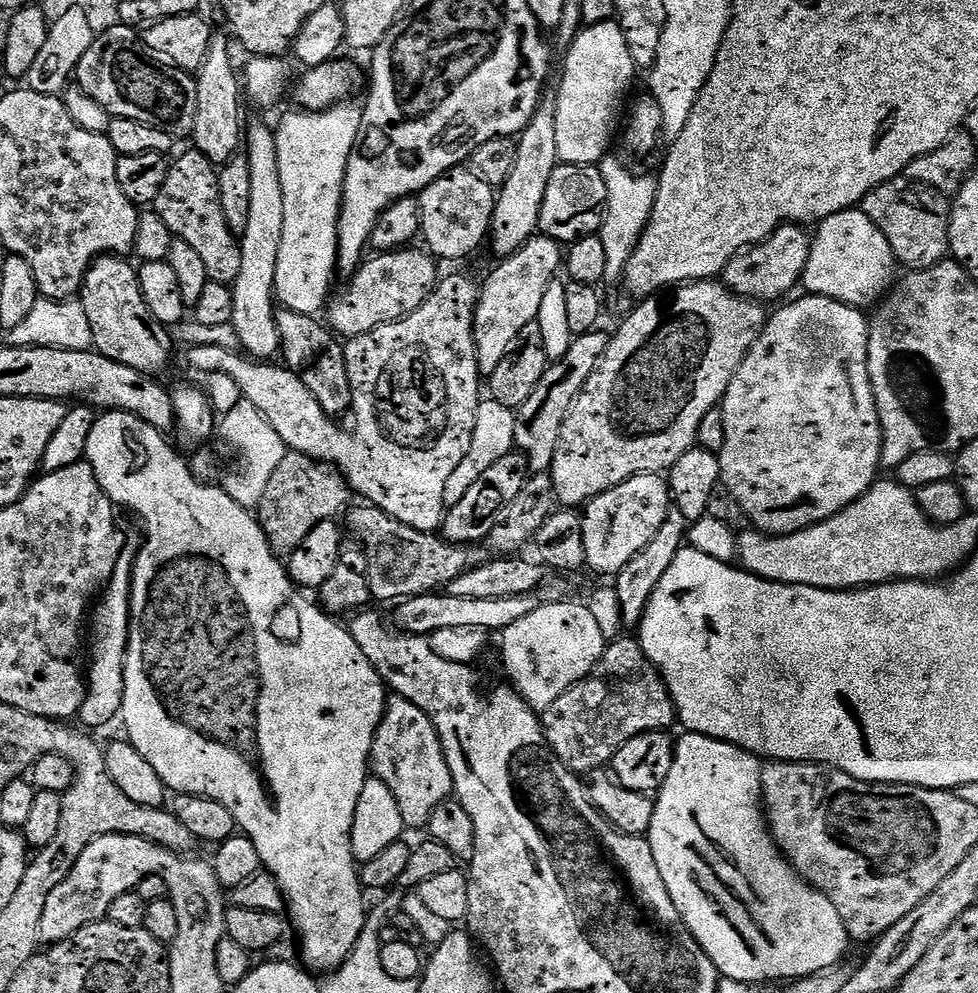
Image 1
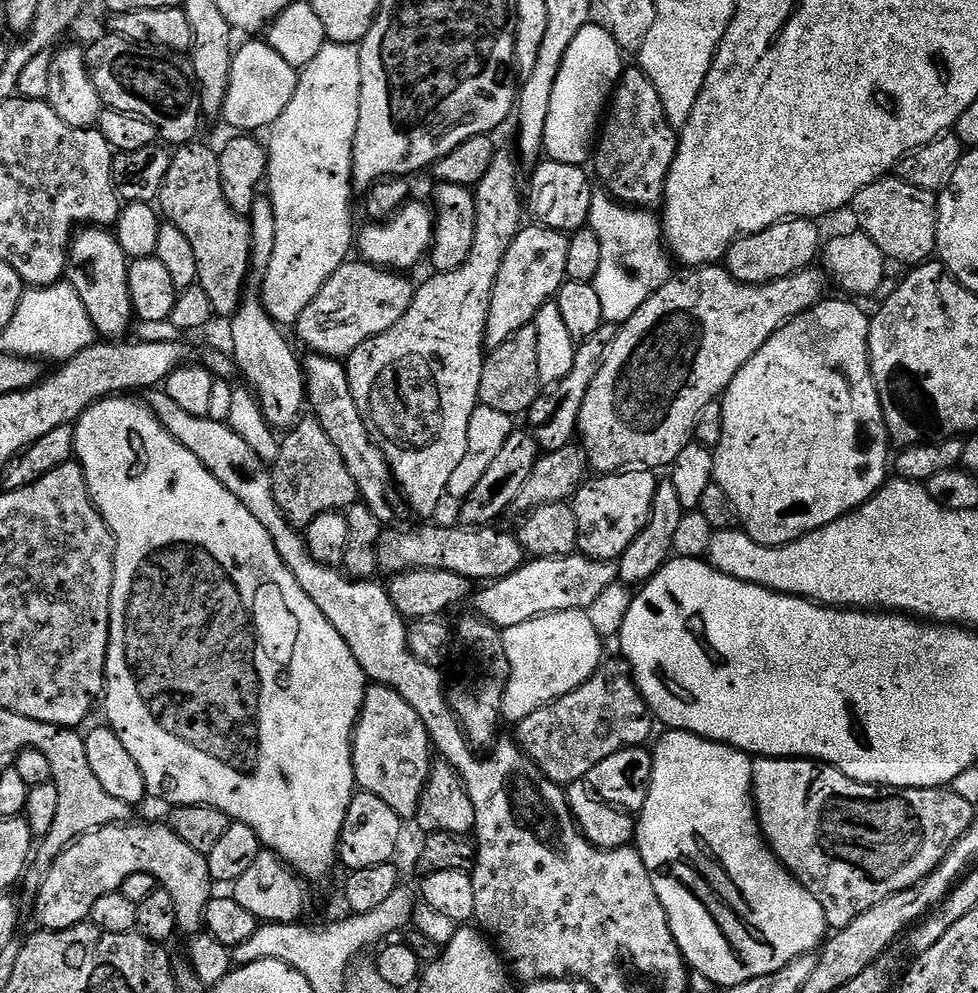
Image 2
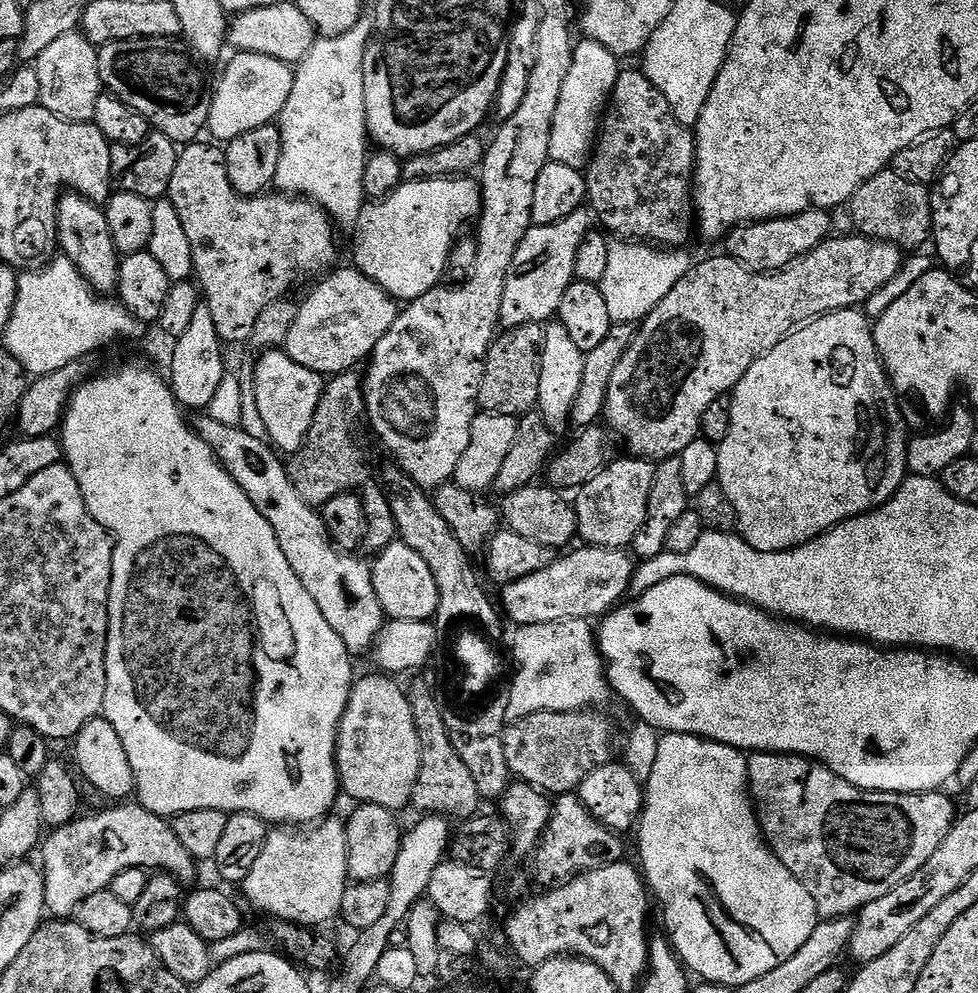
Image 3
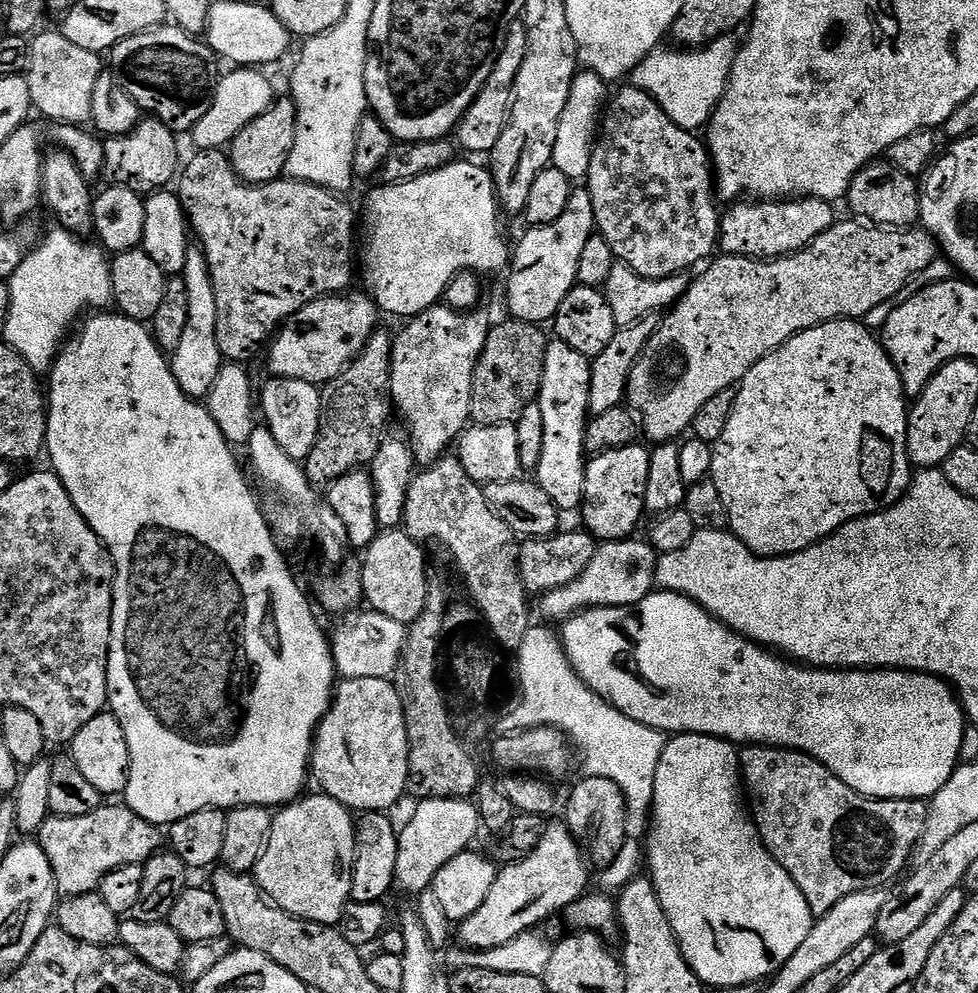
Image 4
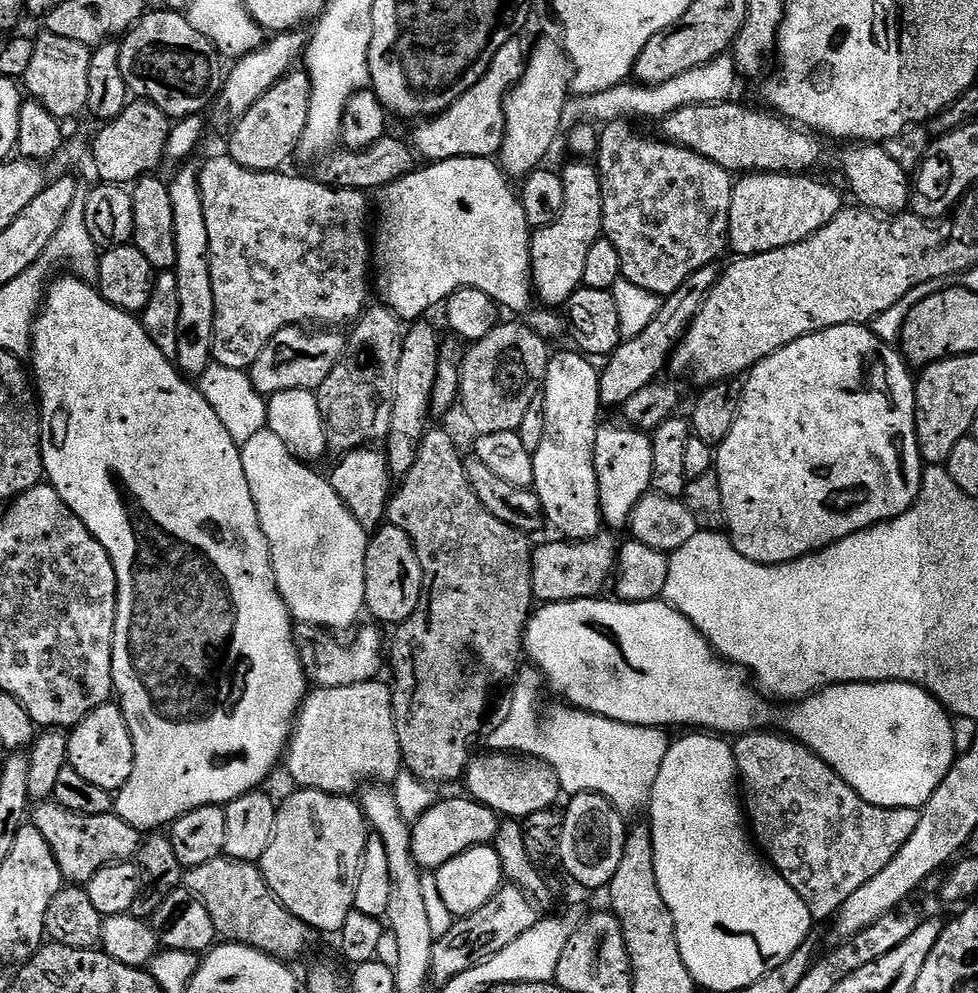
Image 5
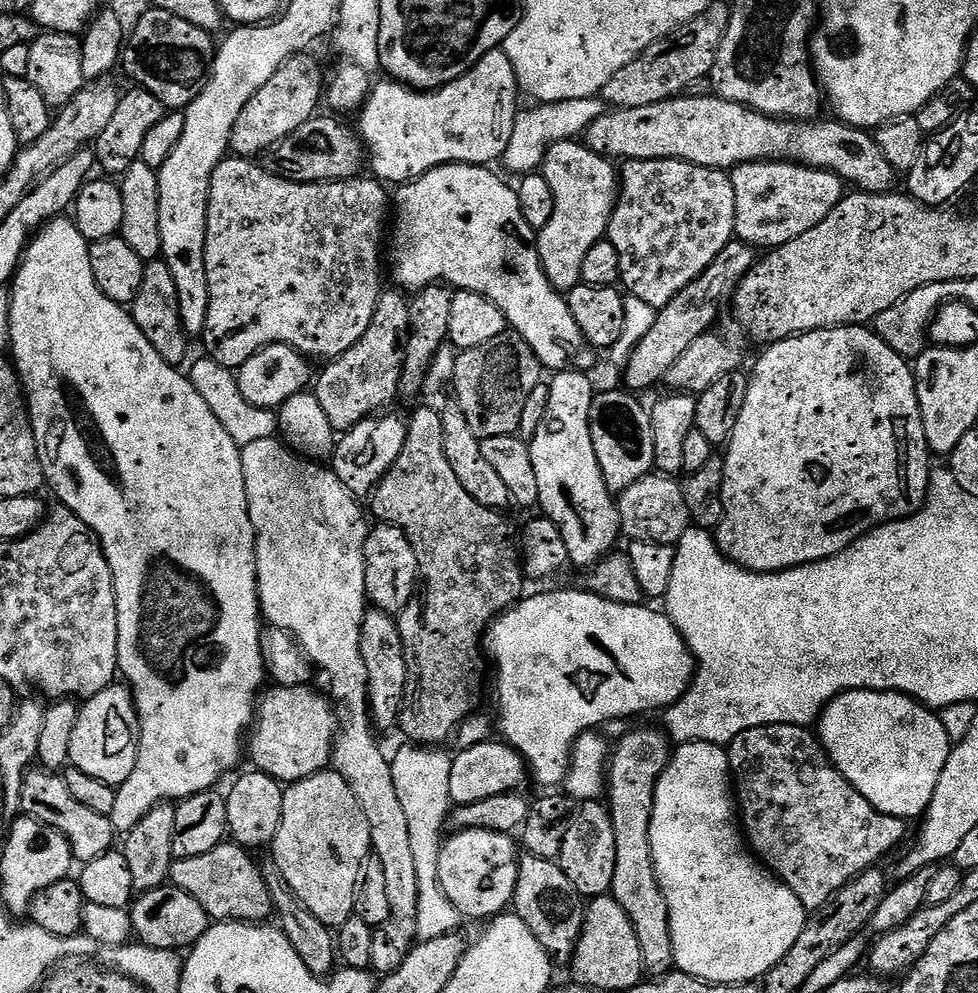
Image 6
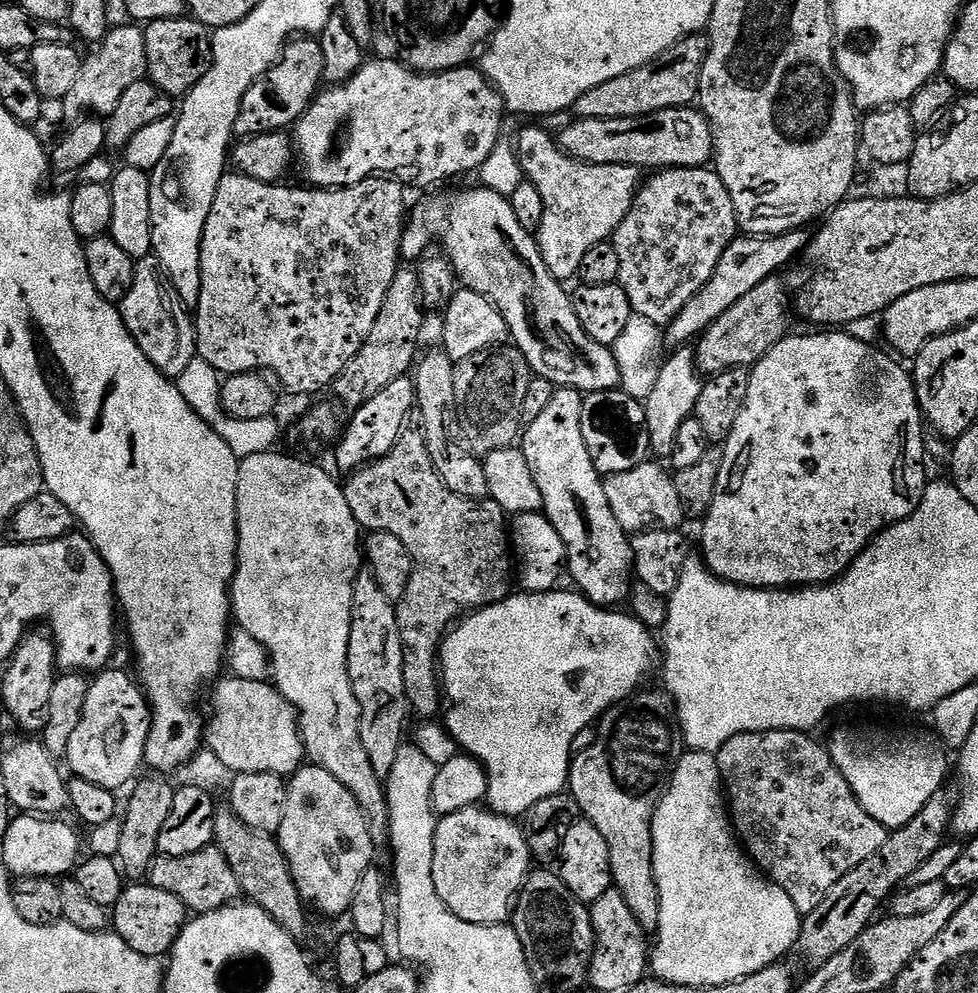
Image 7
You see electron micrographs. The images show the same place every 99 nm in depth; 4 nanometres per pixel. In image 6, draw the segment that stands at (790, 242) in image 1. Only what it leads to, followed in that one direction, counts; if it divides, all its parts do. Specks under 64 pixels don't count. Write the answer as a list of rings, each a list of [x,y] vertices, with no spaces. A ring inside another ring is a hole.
[[[759,160],[753,164],[739,164],[736,168],[731,169],[730,175],[732,177],[732,185],[734,186],[734,206],[736,207],[735,239],[744,240],[757,250],[777,248],[794,238],[798,238],[798,234],[806,234],[806,230],[814,230],[814,226],[818,226],[818,222],[822,222],[822,218],[826,218],[826,214],[830,214],[830,210],[834,210],[834,206],[838,206],[838,202],[843,200],[846,195],[844,181],[832,172],[827,172],[821,168],[809,168],[802,164],[789,164],[786,160]]]

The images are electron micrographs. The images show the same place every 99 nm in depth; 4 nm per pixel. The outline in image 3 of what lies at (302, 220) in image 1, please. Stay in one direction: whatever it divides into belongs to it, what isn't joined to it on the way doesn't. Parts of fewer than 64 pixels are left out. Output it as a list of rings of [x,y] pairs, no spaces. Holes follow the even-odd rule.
[[[365,14],[346,34],[320,38],[303,61],[295,65],[294,86],[282,110],[278,127],[282,134],[282,158],[278,158],[275,187],[284,194],[299,194],[323,210],[341,229],[355,229],[366,203],[362,190],[362,172],[370,155],[370,137],[366,122],[364,89],[364,49],[372,37],[374,20]]]

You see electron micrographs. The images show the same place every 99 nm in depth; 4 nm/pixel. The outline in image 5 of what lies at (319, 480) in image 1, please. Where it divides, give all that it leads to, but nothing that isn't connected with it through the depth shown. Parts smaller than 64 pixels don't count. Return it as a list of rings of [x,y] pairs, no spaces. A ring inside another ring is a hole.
[[[369,306],[364,309],[363,316],[355,321],[351,329],[352,337],[346,340],[343,359],[330,370],[326,382],[315,389],[318,398],[318,410],[322,410],[324,433],[328,443],[328,452],[343,454],[356,448],[371,445],[373,442],[384,442],[390,430],[390,410],[394,410],[394,378],[398,375],[398,362],[402,359],[404,349],[405,325],[399,316],[387,306]]]

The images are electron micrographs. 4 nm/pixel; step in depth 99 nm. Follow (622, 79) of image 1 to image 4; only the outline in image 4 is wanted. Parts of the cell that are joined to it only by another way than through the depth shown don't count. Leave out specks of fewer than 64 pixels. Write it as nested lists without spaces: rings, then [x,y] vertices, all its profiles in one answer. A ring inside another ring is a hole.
[[[587,70],[577,71],[574,82],[570,86],[570,98],[566,98],[566,110],[562,110],[562,118],[558,122],[558,139],[552,147],[551,167],[562,170],[566,178],[580,182],[587,177],[590,170],[592,149],[598,139],[598,129],[610,99],[609,81],[603,80],[598,74]]]

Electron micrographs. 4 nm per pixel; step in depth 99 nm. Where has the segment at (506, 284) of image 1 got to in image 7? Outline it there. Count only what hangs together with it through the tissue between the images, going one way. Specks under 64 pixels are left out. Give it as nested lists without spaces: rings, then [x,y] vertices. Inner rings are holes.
[[[544,128],[522,129],[515,146],[527,183],[536,184],[538,194],[542,194],[544,213],[538,229],[542,258],[554,279],[575,281],[590,246],[611,241],[626,214],[630,214],[642,183],[641,169],[625,164],[587,164],[575,160],[560,147],[557,137]]]

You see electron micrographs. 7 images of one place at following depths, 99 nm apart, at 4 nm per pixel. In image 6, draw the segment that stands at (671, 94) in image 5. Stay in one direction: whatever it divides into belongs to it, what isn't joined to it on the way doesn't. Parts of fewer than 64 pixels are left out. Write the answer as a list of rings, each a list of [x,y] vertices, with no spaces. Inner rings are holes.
[[[591,96],[590,98],[574,98],[563,100],[553,104],[537,103],[536,108],[528,108],[517,111],[514,130],[510,134],[510,142],[506,146],[502,157],[505,164],[515,174],[532,174],[544,163],[544,155],[550,146],[554,146],[563,140],[576,140],[583,137],[588,127],[599,116],[603,116],[606,105],[603,99]]]

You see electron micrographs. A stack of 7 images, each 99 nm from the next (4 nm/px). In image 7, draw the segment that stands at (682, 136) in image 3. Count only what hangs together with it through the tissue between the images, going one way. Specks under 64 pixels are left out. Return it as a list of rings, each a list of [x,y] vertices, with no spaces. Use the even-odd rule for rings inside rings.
[[[711,167],[702,168],[666,168],[656,170],[652,176],[643,181],[636,201],[632,204],[630,214],[618,226],[611,238],[618,250],[620,262],[619,284],[626,290],[630,298],[633,313],[642,318],[650,318],[650,322],[667,326],[673,318],[710,282],[718,260],[730,246],[730,242],[738,235],[736,210],[730,198],[730,190],[722,182],[722,178]]]

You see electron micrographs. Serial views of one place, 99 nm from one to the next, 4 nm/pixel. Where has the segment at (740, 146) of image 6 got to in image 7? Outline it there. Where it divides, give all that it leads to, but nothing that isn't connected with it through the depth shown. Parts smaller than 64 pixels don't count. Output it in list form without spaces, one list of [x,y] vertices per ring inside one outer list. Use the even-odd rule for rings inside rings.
[[[696,106],[634,118],[576,118],[559,129],[558,143],[569,156],[587,164],[625,164],[641,170],[702,168],[714,156],[712,125]]]

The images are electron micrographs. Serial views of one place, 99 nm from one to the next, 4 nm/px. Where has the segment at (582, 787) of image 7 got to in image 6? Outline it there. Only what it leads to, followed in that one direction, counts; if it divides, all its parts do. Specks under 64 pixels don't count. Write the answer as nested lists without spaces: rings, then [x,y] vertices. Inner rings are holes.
[[[636,728],[626,733],[611,749],[606,771],[606,807],[612,815],[616,843],[614,882],[610,895],[616,899],[618,906],[622,906],[622,910],[626,910],[634,926],[634,934],[638,934],[638,946],[642,946],[642,962],[653,977],[663,976],[674,968],[670,910],[660,889],[650,850],[654,794],[658,778],[662,778],[670,759],[670,741],[657,728]]]

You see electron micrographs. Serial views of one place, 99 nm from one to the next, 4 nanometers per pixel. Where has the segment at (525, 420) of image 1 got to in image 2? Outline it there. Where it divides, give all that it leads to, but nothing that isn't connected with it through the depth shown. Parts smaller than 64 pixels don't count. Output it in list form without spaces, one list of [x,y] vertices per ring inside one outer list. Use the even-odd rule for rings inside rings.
[[[603,324],[589,340],[583,341],[576,349],[576,361],[574,370],[558,385],[560,401],[548,394],[541,394],[534,402],[531,412],[527,413],[526,420],[529,420],[531,431],[534,433],[536,443],[540,445],[544,452],[562,450],[567,444],[573,443],[578,432],[580,415],[582,414],[583,402],[596,377],[596,372],[600,369],[600,361],[604,359],[606,346],[612,343],[618,331],[617,325]]]

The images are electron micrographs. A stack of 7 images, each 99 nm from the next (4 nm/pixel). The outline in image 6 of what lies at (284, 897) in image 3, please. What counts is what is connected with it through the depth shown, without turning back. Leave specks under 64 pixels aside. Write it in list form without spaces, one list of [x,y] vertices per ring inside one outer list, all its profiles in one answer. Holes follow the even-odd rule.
[[[325,770],[290,784],[284,788],[282,802],[282,822],[278,826],[278,834],[270,845],[275,871],[280,873],[289,890],[296,895],[326,927],[333,930],[341,928],[356,910],[356,887],[358,886],[358,870],[362,870],[364,859],[372,851],[370,838],[370,822],[366,822],[366,814],[362,814],[362,806],[358,798],[354,798],[354,790],[335,770]]]

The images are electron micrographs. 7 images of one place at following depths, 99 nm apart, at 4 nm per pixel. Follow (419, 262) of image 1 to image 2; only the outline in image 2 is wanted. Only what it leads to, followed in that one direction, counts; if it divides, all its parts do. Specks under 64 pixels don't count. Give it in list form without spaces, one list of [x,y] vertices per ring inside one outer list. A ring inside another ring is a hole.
[[[367,262],[352,263],[344,263],[328,279],[326,286],[322,286],[322,290],[314,298],[314,302],[304,304],[299,309],[300,321],[296,324],[296,332],[300,335],[301,342],[308,347],[309,353],[317,356],[347,358],[351,352],[358,350],[358,346],[362,346],[362,342],[390,330],[390,326],[394,326],[398,322],[398,318],[402,318],[402,314],[406,314],[406,310],[410,310],[414,295],[414,284],[411,284],[404,277],[407,275],[396,270],[377,268],[375,264]]]

